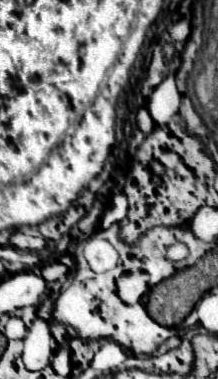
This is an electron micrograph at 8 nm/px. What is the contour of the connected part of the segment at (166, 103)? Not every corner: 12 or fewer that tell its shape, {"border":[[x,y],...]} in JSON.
{"border":[[168,75],[148,97],[146,107],[156,125],[178,113],[180,93]]}

